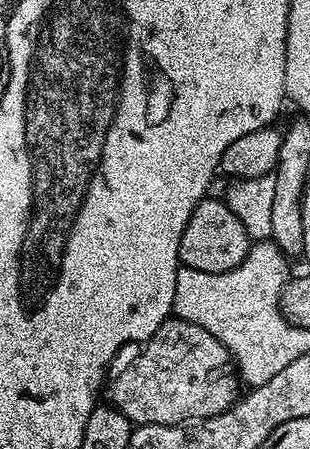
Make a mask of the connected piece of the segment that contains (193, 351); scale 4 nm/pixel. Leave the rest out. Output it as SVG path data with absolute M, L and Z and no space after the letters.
M174 317L167 319L138 351L139 356L128 367L116 375L114 372L109 379L110 402L132 424L169 425L208 419L240 398L241 380L234 359L225 345L201 325Z

